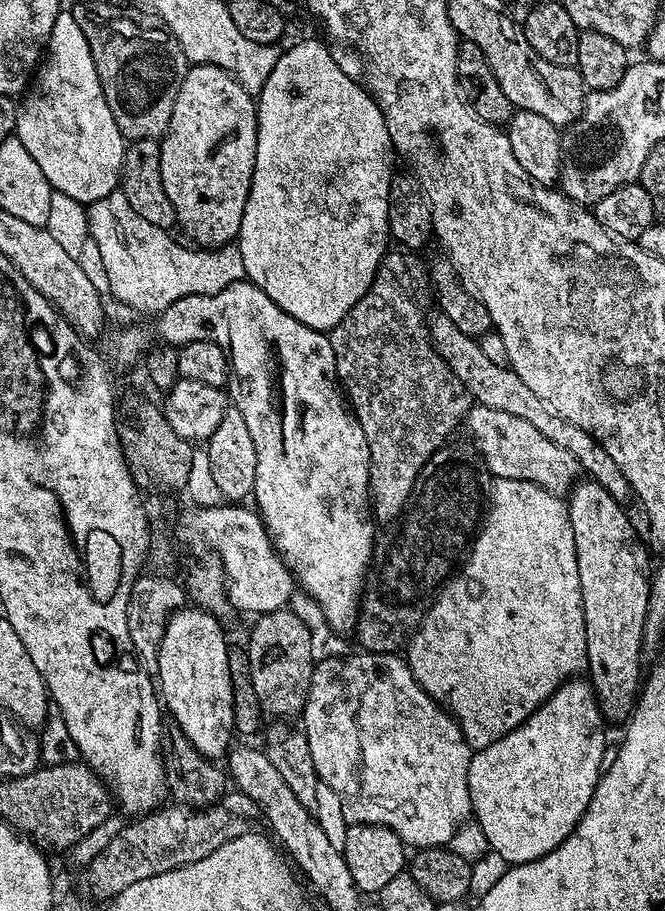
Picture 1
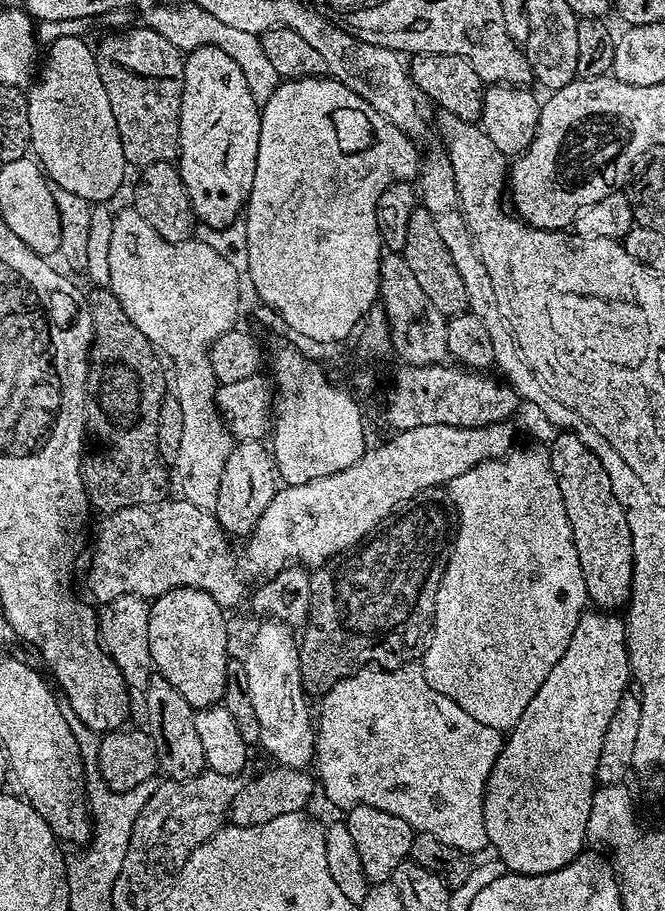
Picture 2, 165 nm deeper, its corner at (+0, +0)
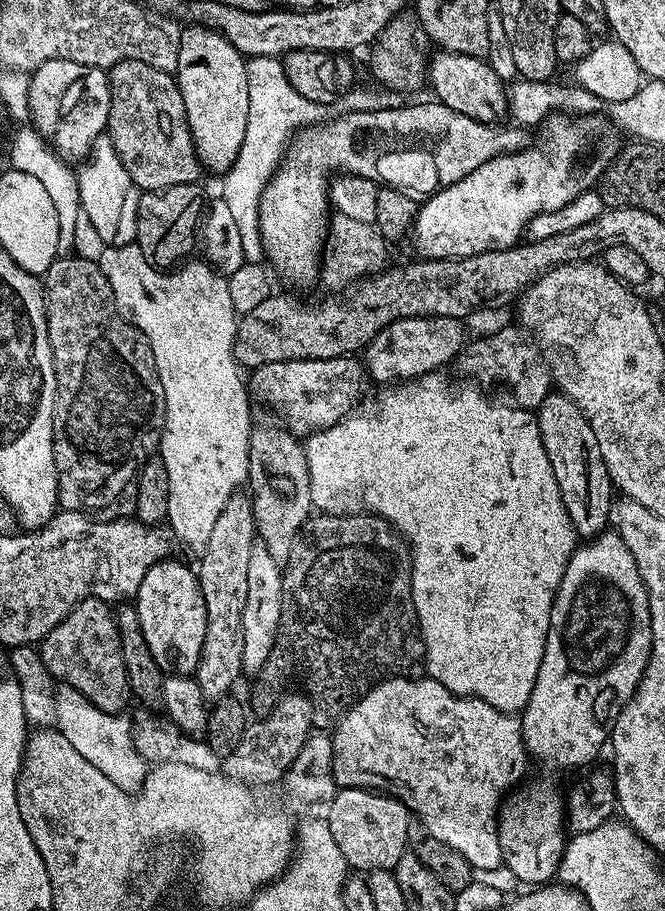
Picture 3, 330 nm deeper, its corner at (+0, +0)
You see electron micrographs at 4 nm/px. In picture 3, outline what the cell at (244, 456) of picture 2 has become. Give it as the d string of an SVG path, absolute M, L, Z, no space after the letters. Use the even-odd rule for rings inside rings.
M237 494L222 506L214 530L203 546L200 556L200 589L206 606L206 638L202 658L194 673L202 694L215 702L233 691L232 683L244 672L242 662L242 610L246 606L246 573L250 563L250 550L257 541L256 519L252 497Z

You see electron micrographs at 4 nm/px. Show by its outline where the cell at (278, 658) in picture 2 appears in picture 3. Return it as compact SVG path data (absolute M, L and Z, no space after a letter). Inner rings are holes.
M254 543L246 573L246 606L242 610L242 662L245 673L259 674L277 647L280 621L284 619L283 576L281 565L277 564L267 546Z

